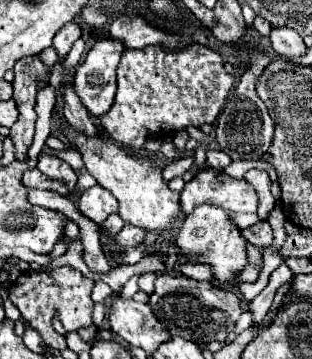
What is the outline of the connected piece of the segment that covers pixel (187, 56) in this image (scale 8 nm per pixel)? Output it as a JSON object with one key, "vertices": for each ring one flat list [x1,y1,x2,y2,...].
{"vertices":[[190,44,184,50,162,50,158,46,148,46,142,50,130,50,126,48,122,54,122,60,118,64,118,92,116,100,108,114,100,118,100,126,112,142,122,144,126,148,142,148,148,138,166,138,172,132,184,130,188,126,202,126,212,124,220,108,232,90,236,78,224,70,224,60,218,52,202,46,202,44]]}

